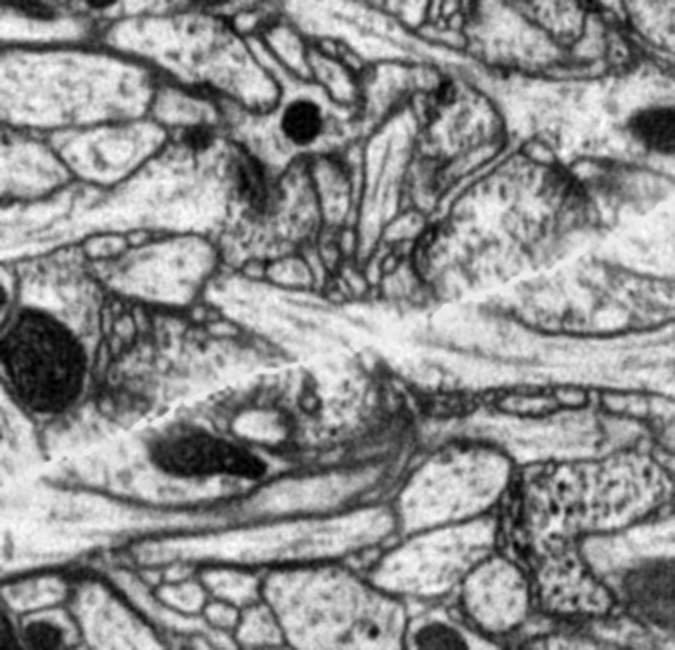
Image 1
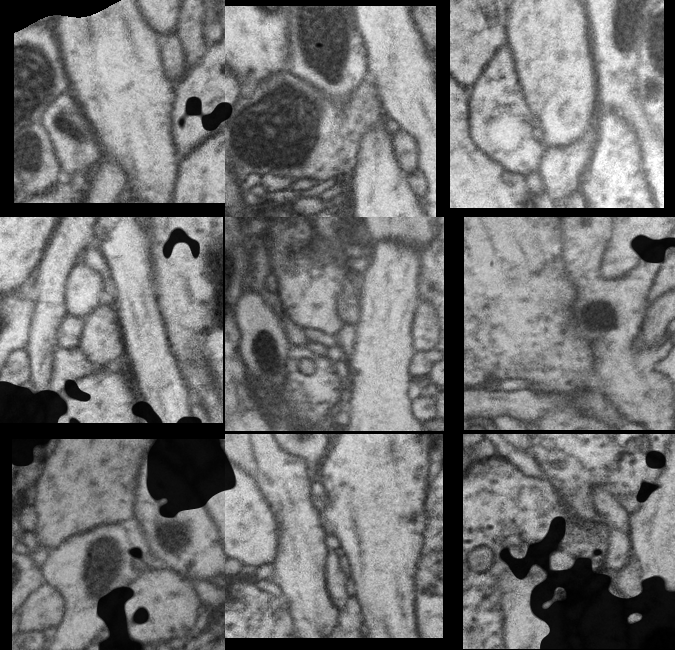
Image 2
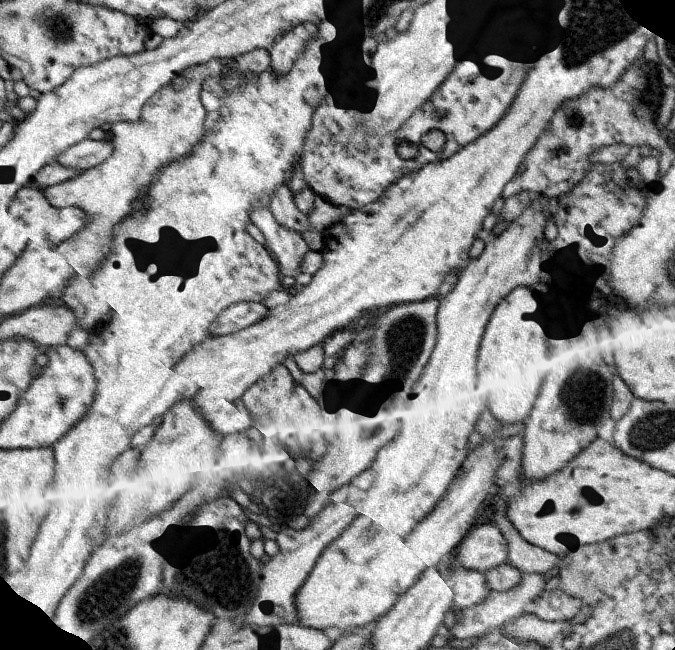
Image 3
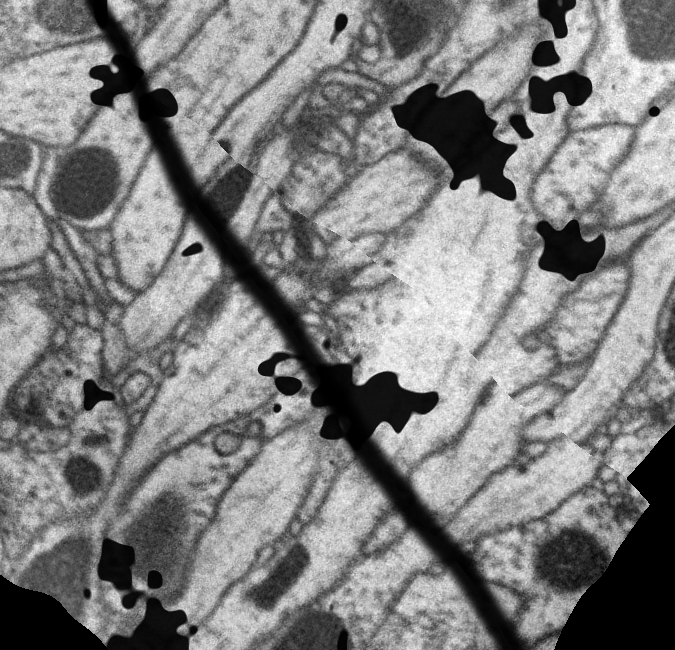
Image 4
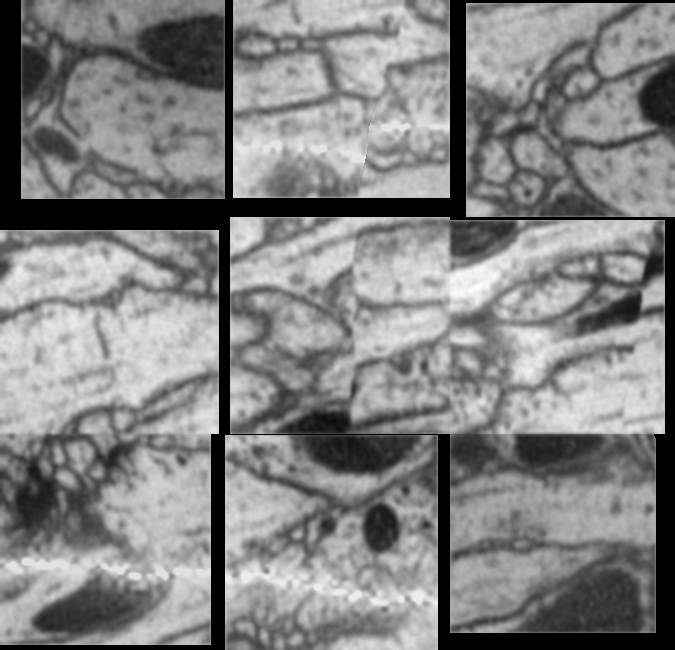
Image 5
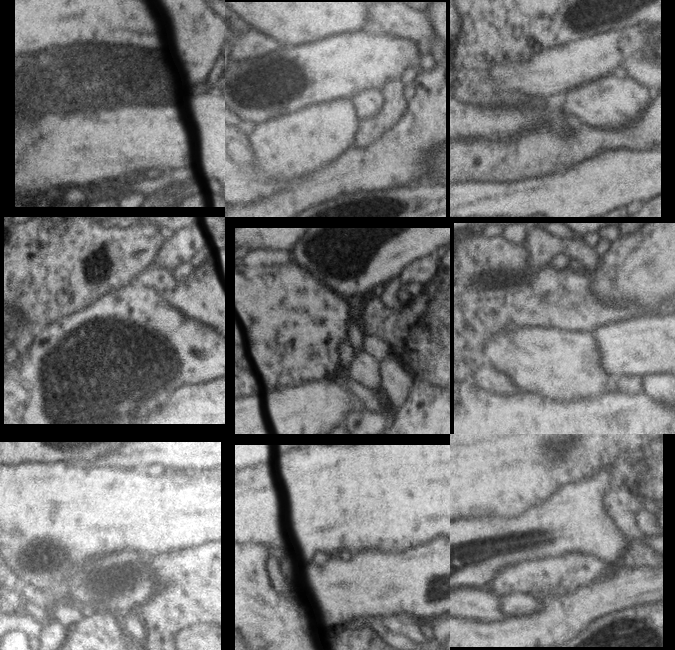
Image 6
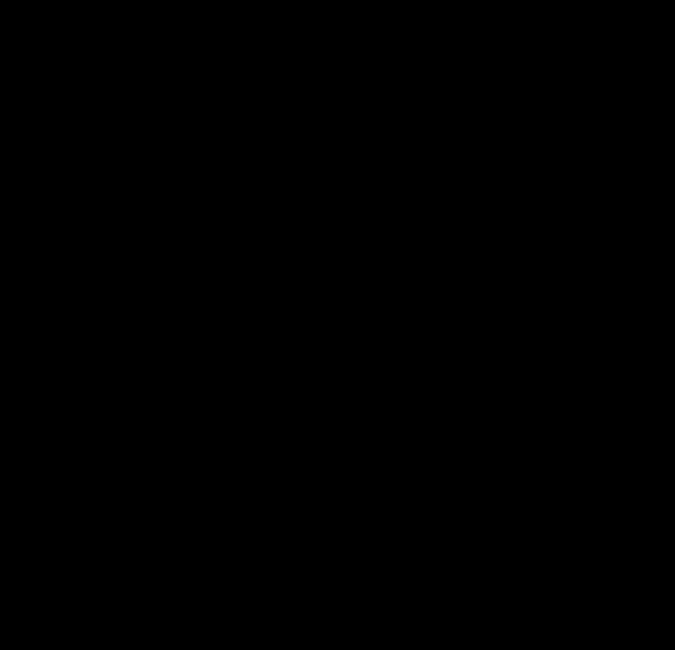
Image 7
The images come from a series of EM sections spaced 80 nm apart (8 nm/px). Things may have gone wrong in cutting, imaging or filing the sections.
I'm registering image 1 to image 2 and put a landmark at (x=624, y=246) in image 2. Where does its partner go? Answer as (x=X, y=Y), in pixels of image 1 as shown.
(x=238, y=79)

